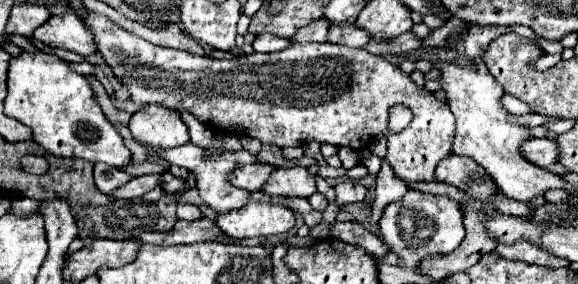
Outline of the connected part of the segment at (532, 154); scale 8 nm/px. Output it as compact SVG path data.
M528 139L522 145L522 151L528 161L546 169L558 163L558 157L560 157L560 147L556 147L554 139Z

